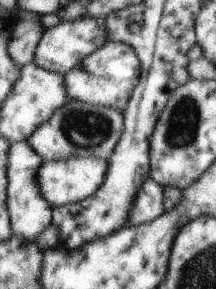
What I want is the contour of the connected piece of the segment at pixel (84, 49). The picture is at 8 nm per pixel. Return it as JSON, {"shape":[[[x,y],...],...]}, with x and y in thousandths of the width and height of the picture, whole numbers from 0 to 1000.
{"shape":[[[375,59],[347,73],[282,76],[218,104],[171,170],[171,197],[157,215],[227,246],[306,256],[444,170],[468,170],[495,145],[486,59],[458,73],[421,66],[421,59]]]}

